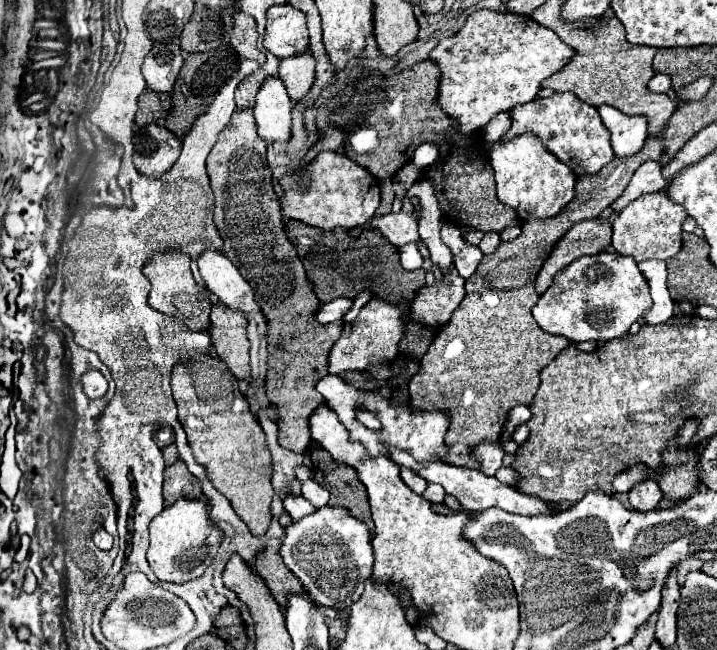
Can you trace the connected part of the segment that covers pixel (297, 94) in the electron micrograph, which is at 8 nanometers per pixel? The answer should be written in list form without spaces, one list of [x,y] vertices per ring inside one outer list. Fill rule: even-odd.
[[[299,54],[295,58],[285,58],[279,64],[279,78],[287,88],[293,102],[299,102],[311,90],[315,82],[315,60],[311,54]]]

